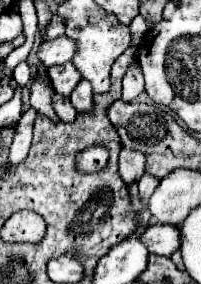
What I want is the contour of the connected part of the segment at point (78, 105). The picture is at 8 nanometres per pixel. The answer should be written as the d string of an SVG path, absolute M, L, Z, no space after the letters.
M80 80L80 84L70 94L70 100L78 112L92 110L92 86L88 84L88 80Z

